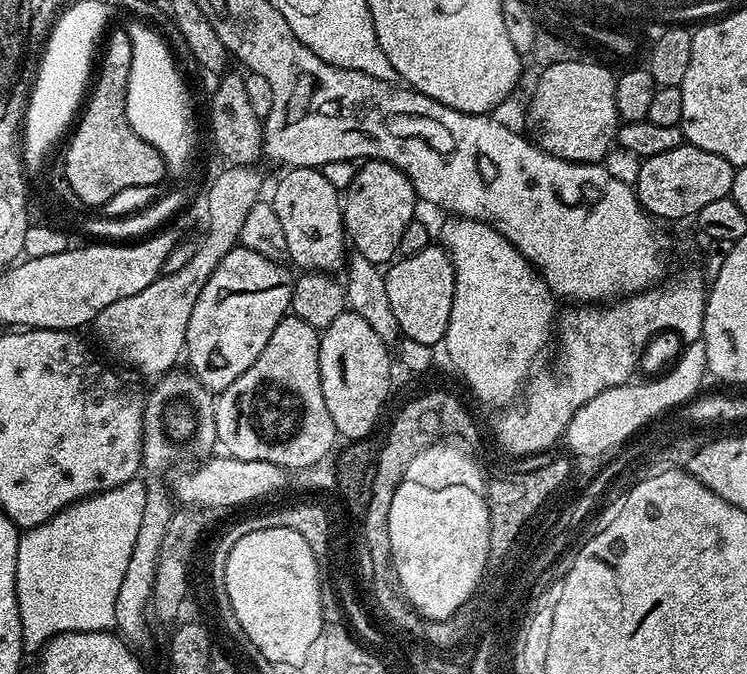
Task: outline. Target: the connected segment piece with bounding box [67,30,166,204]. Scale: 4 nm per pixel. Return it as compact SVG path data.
M112 30L108 34L110 50L104 59L102 82L94 97L94 107L88 109L86 123L80 128L80 137L72 143L72 157L68 160L72 183L67 187L84 204L104 204L127 188L148 188L166 176L166 165L160 151L138 135L126 114L132 61L128 33Z

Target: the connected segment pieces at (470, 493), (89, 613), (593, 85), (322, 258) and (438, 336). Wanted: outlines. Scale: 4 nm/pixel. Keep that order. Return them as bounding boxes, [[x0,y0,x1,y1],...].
[[388,479,491,621],[16,478,146,649],[528,62,618,164],[270,168,346,273],[384,246,454,345]]

